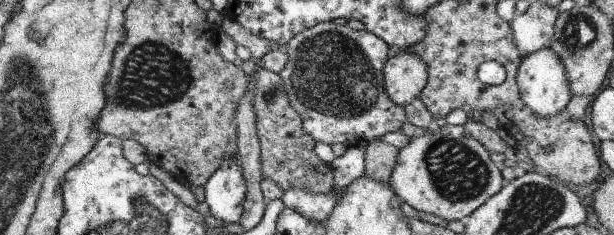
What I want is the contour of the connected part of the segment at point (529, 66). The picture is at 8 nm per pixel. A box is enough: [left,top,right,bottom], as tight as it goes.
[515,46,572,118]

